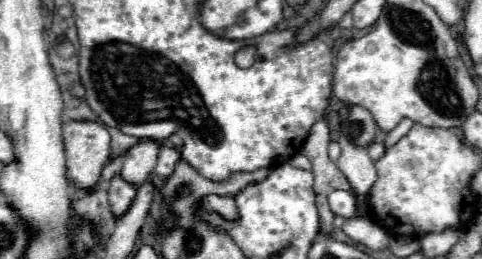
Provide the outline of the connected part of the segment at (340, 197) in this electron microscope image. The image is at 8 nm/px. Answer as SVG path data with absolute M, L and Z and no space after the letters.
M336 190L336 192L332 192L328 196L328 204L330 204L330 210L336 216L342 216L342 218L354 218L354 216L358 216L356 198L348 190Z

